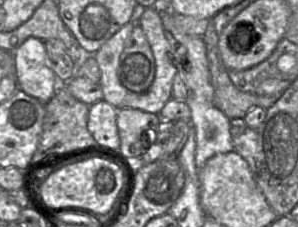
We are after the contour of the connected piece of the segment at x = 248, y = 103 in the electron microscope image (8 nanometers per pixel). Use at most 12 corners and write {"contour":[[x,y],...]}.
{"contour":[[212,20],[203,35],[214,87],[212,104],[229,119],[254,107],[268,109],[280,97],[235,87],[218,49]]}

